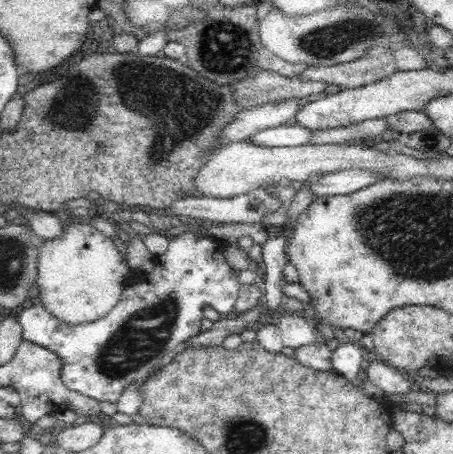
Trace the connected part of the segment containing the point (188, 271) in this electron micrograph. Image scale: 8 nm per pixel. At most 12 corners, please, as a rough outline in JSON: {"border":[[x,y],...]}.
{"border":[[183,232],[112,311],[67,324],[17,312],[71,391],[116,403],[205,307],[242,286],[221,241]]}

